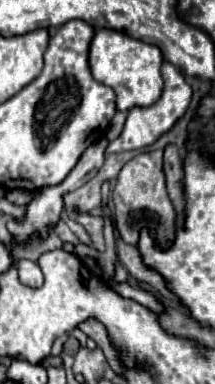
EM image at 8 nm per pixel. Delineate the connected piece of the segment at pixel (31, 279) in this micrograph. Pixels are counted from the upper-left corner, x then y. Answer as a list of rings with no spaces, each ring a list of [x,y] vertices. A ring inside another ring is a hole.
[[[21,258],[21,260],[17,262],[17,270],[19,270],[19,280],[21,280],[25,286],[29,286],[29,288],[39,288],[39,286],[43,286],[43,274],[41,274],[41,270],[39,270],[39,266],[37,266],[35,262]]]

